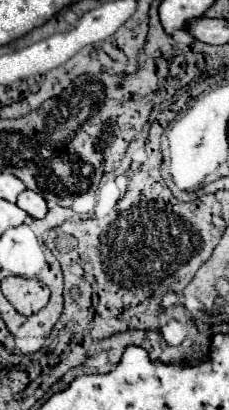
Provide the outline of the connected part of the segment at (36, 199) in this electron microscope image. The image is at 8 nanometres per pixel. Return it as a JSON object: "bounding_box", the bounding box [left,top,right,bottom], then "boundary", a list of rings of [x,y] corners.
{"bounding_box":[17,189,47,219],"boundary":[[[25,189],[25,191],[19,195],[17,205],[19,205],[27,215],[31,215],[33,219],[43,219],[43,217],[47,215],[47,205],[45,205],[43,197],[39,197],[35,191]]]}

